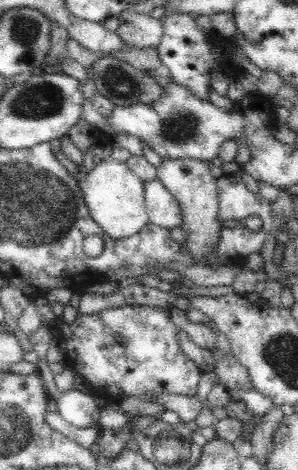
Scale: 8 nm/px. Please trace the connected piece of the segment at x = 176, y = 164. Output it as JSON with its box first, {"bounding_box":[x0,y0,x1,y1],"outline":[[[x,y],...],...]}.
{"bounding_box":[157,159,220,258],"outline":[[[162,159],[162,164],[157,168],[157,179],[176,198],[184,211],[182,229],[188,229],[190,235],[183,252],[189,252],[195,258],[206,256],[220,238],[219,222],[217,215],[219,210],[219,197],[217,192],[217,179],[212,176],[209,163],[196,161],[196,159]]]}

